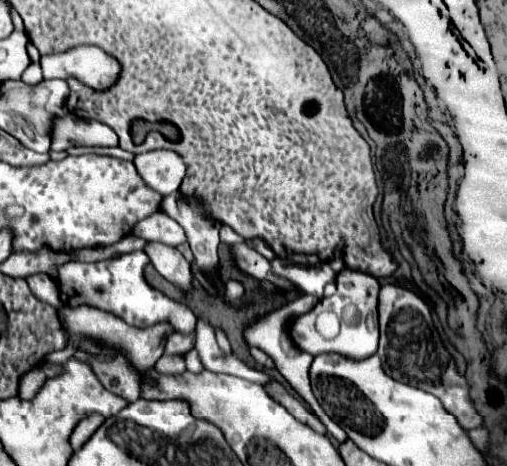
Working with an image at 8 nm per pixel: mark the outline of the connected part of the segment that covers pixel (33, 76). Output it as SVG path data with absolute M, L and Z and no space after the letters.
M31 63L31 65L25 69L25 73L21 75L21 81L25 81L25 83L39 83L41 79L43 79L43 75L41 75L39 63Z

